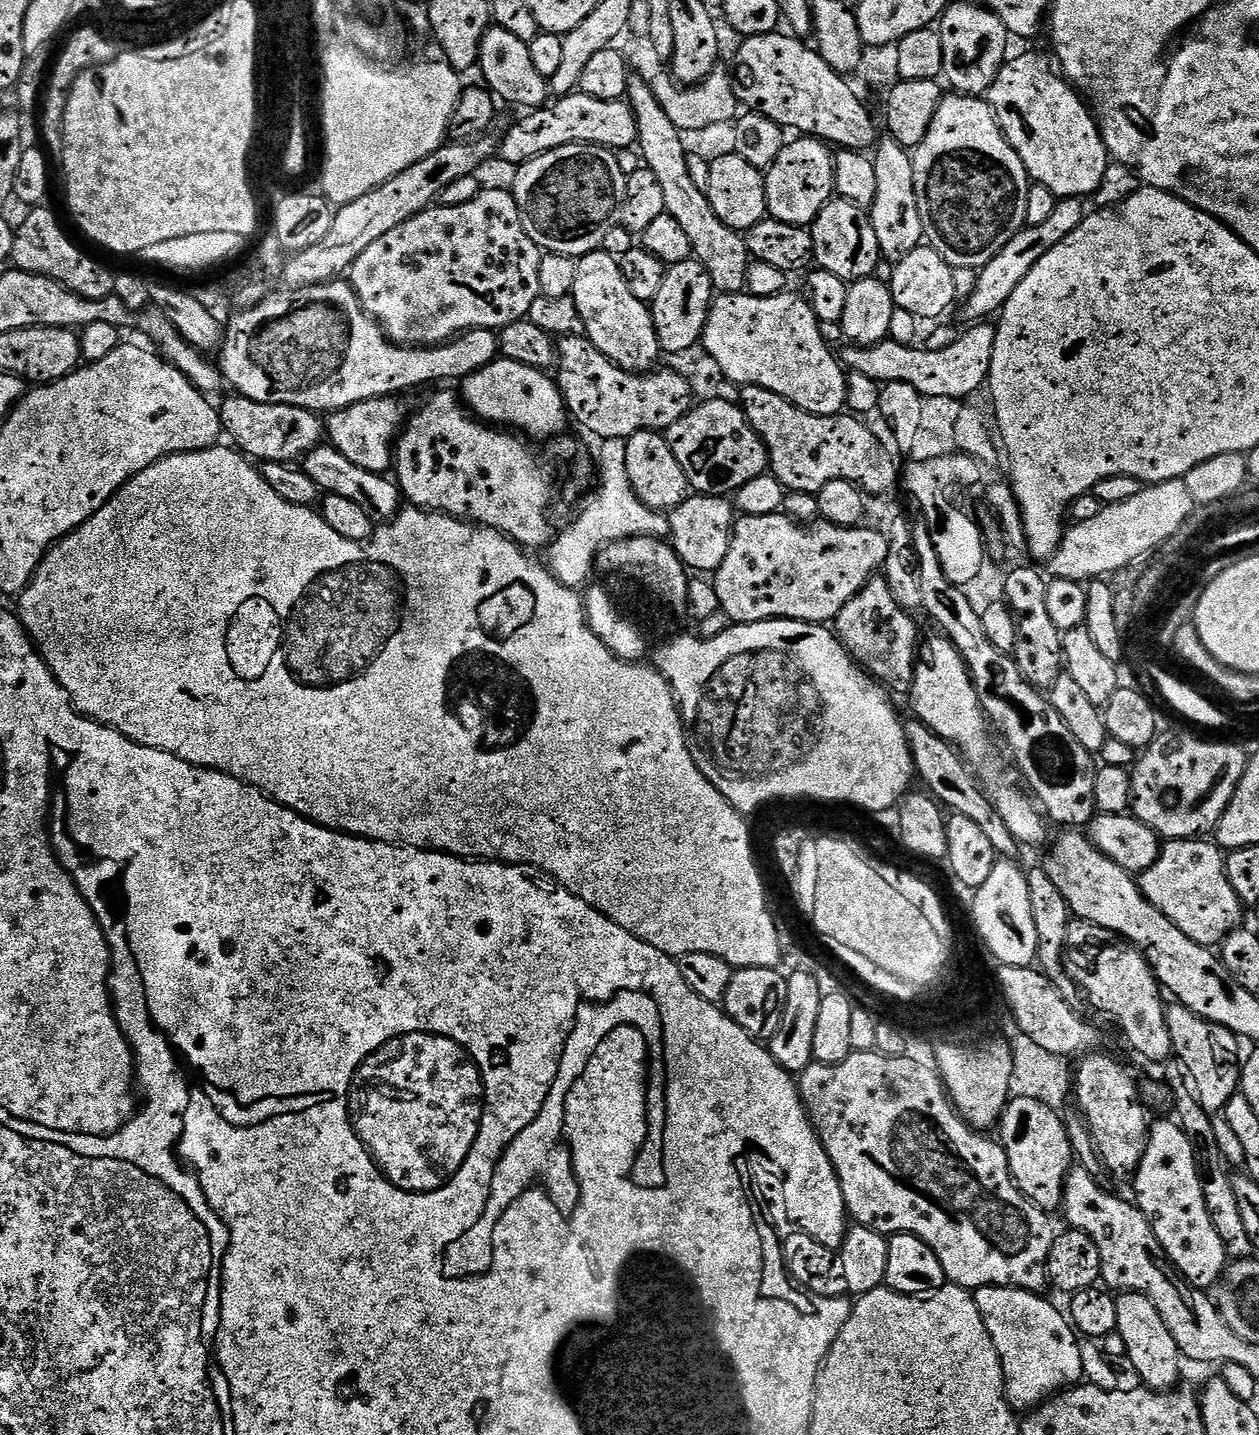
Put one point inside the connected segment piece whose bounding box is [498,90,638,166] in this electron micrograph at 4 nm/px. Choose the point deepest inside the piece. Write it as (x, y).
(577, 118)

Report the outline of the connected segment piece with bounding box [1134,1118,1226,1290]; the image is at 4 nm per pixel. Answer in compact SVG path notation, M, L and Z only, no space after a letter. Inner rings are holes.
M1175 1119L1160 1120L1148 1129L1148 1145L1140 1167L1134 1173L1136 1180L1135 1203L1150 1222L1162 1250L1168 1255L1168 1262L1189 1285L1200 1290L1211 1289L1211 1284L1219 1285L1226 1272L1226 1253L1214 1222L1210 1222L1210 1210L1206 1210L1204 1184L1200 1180L1200 1167L1196 1165L1196 1147L1181 1130Z

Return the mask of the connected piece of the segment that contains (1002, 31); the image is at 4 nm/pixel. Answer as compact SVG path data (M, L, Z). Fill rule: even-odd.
M949 3L938 21L944 55L943 79L953 84L957 93L983 97L996 81L996 75L1009 59L1010 33L998 14L984 7L983 3Z

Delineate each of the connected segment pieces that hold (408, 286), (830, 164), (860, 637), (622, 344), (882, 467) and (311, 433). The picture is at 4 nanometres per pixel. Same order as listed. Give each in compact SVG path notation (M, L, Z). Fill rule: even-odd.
M485 187L476 197L471 198L468 202L463 202L462 205L425 208L423 212L411 216L406 222L402 222L402 226L394 226L394 230L390 230L390 234L382 234L382 238L378 238L378 242L372 243L367 250L362 250L362 254L352 263L350 283L365 312L373 320L383 325L390 340L400 346L431 346L443 344L453 339L457 334L473 328L503 330L507 324L525 319L534 298L541 296L540 283L538 282L538 266L541 255L542 249L532 241L532 232L525 228L524 215L520 212L518 202L512 196L511 191L507 187Z
M796 138L796 141L785 143L778 158L766 169L764 189L768 199L767 215L774 220L790 222L791 224L811 225L817 214L833 199L836 187L836 166L834 152L825 141L819 138Z
M873 578L857 596L850 598L850 602L836 616L834 631L852 659L885 689L908 694L916 678L918 649L922 644L915 618L911 611L895 600L887 579Z
M597 250L579 257L576 260L572 297L574 302L578 302L578 314L582 314L584 331L588 339L603 356L610 358L619 368L624 368L627 372L644 374L657 367L656 359L662 356L662 349L658 342L658 334L654 330L652 313L645 301L630 294L630 286L626 286L626 278L615 255L612 257L608 250Z
M754 384L743 385L739 403L744 409L744 416L752 423L754 430L764 440L768 448L770 472L789 493L818 493L826 482L848 480L859 486L865 493L873 497L883 497L891 493L892 487L898 484L898 466L892 456L880 445L880 440L863 424L863 419L852 414L839 416L815 416L798 406L794 406L786 398Z
M232 394L224 405L219 405L218 411L220 426L226 436L236 440L232 441L235 447L243 455L256 462L299 461L307 452L313 452L314 449L320 447L326 436L326 428L321 417L315 412L309 412L307 408L254 402L245 396Z

